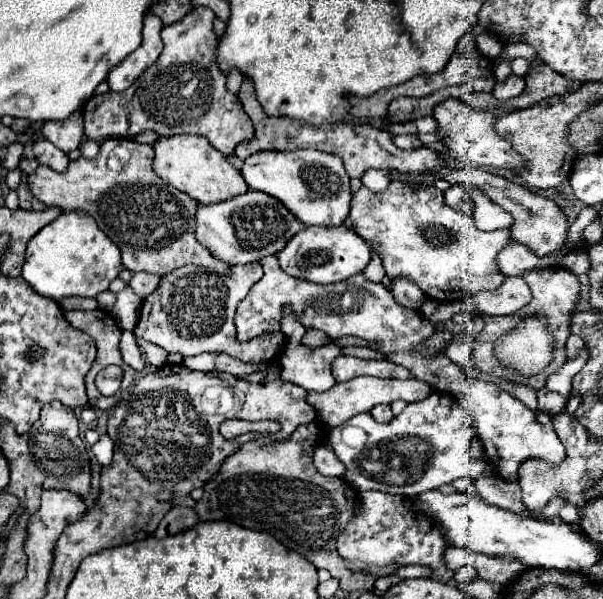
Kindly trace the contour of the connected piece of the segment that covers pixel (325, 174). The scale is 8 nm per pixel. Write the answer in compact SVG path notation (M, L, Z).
M318 150L258 152L244 160L242 176L252 190L262 190L280 200L306 226L340 226L348 218L350 178L336 154Z

